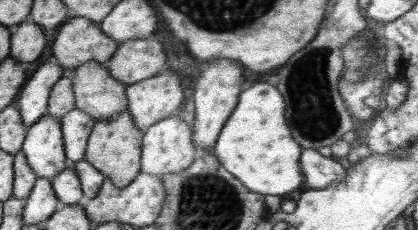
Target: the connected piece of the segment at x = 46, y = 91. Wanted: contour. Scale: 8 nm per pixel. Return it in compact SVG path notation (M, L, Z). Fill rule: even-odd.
M52 60L40 66L19 93L18 108L22 124L29 129L40 116L46 114L52 87L66 74L62 64Z

